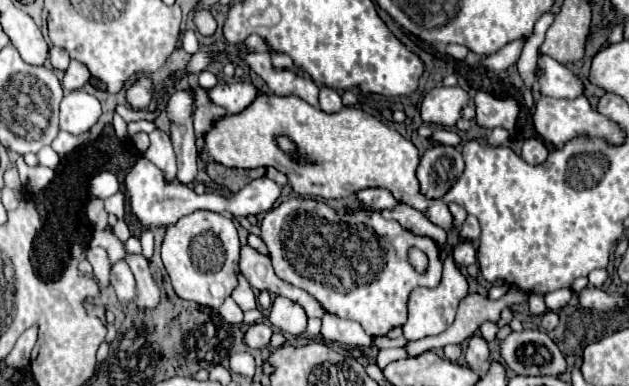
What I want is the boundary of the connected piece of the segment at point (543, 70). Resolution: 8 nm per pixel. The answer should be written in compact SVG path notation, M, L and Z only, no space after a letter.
M539 55L535 81L539 85L539 93L545 97L575 99L585 91L583 79L577 77L571 67L551 59L549 55Z

